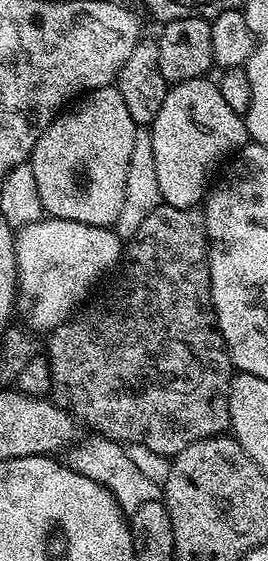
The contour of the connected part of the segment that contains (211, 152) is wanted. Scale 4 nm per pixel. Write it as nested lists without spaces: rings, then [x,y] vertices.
[[[208,77],[170,85],[165,91],[163,108],[159,108],[159,116],[155,116],[153,121],[151,133],[161,201],[175,208],[196,207],[206,197],[204,182],[209,178],[209,169],[224,154],[232,155],[250,141],[244,117],[231,112],[223,96],[219,96],[216,81]]]

